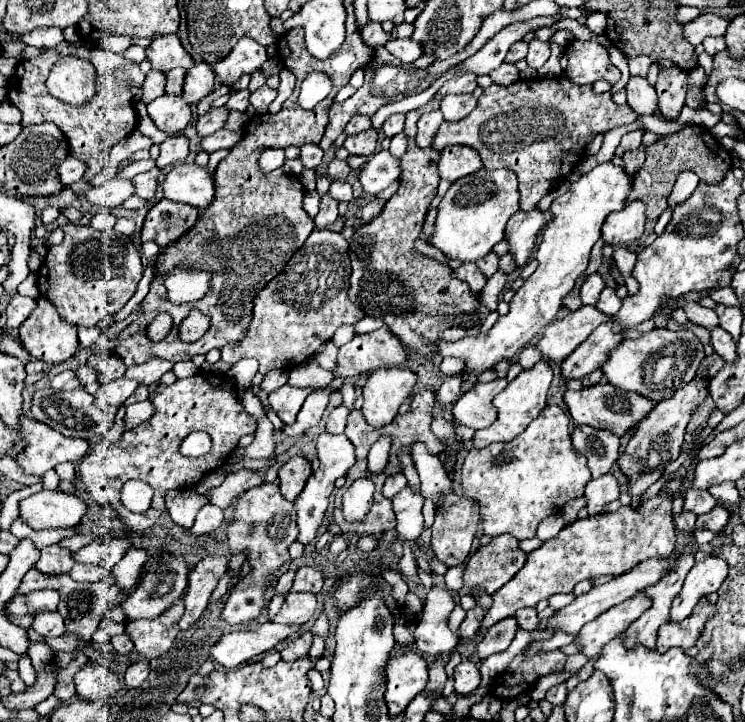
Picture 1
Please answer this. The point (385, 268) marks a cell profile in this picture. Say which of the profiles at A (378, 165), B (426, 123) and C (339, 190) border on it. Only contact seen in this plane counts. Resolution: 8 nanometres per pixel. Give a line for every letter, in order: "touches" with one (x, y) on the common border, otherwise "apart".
A: touches (399, 168)
B: touches (416, 129)
C: apart

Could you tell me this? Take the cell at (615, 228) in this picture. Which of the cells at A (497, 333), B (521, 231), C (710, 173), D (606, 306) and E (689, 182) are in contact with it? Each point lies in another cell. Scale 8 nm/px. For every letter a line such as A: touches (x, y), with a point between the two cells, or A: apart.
A: touches (607, 216)
B: apart
C: touches (644, 204)
D: apart
E: apart

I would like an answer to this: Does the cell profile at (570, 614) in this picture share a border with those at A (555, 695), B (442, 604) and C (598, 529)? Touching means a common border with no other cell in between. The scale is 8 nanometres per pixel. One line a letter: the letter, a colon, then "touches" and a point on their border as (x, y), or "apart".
A: apart
B: apart
C: touches (642, 561)

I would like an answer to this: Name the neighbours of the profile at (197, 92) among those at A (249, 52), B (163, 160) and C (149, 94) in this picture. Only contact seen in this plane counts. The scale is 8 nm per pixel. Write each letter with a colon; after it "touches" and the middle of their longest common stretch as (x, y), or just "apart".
A: touches (213, 72)
B: apart
C: apart

